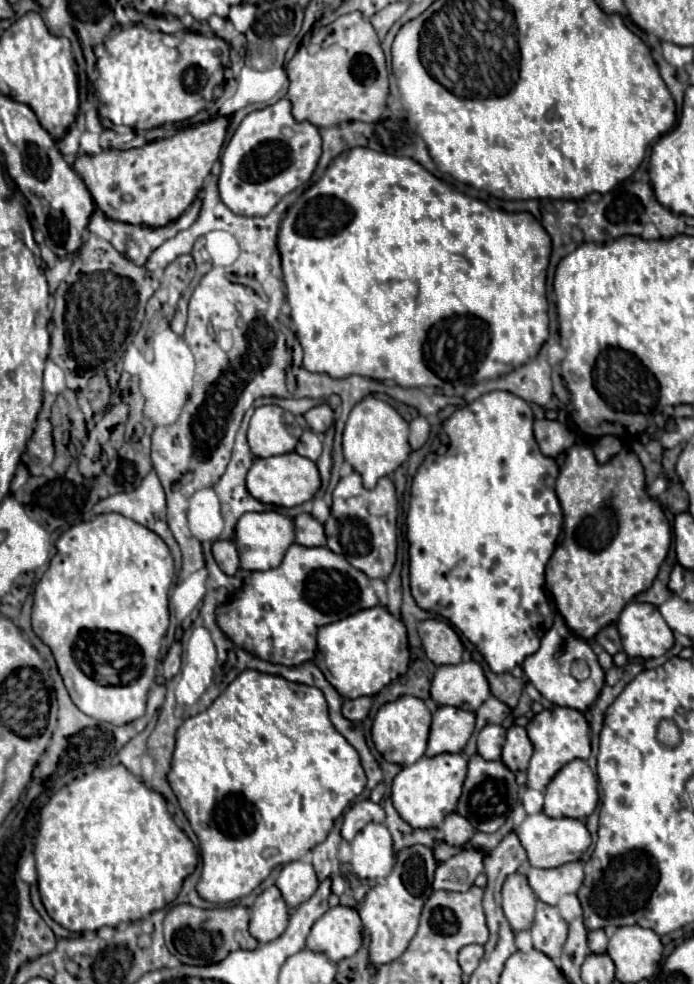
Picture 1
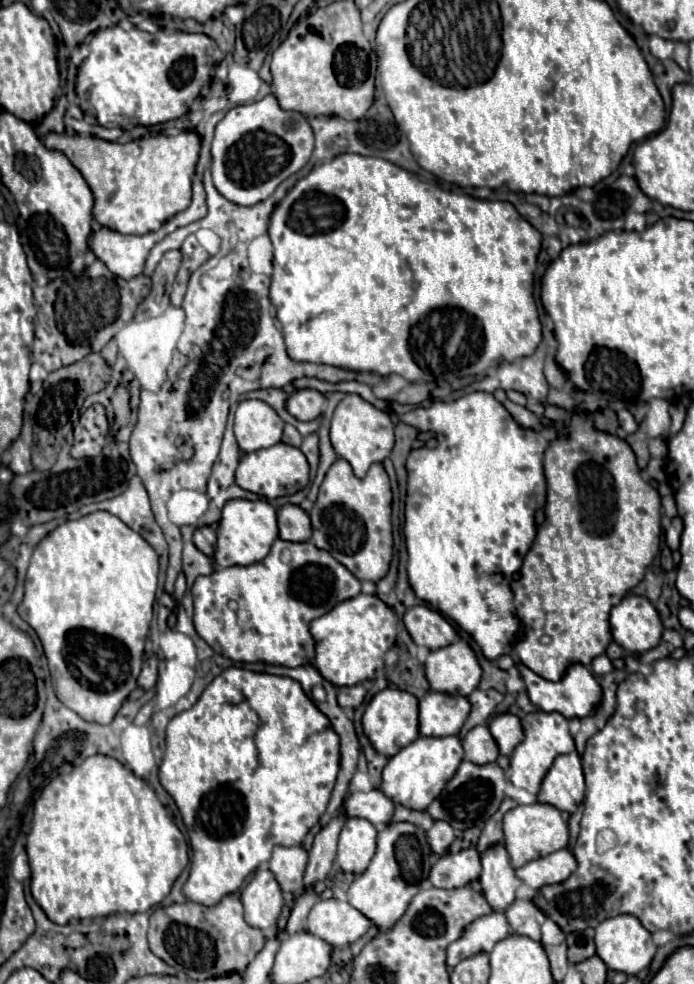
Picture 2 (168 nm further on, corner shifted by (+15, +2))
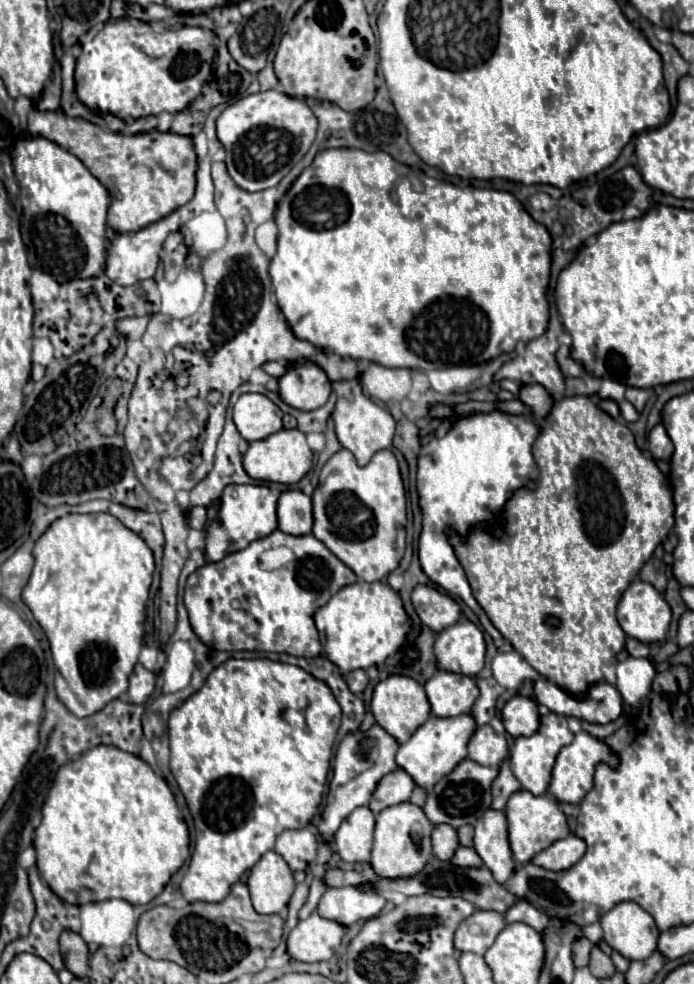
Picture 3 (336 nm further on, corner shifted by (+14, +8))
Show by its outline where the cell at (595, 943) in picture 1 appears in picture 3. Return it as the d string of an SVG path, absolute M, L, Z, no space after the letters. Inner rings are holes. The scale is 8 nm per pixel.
M579 938L573 946L573 962L575 968L583 968L589 964L589 952L591 952L591 942L587 938Z

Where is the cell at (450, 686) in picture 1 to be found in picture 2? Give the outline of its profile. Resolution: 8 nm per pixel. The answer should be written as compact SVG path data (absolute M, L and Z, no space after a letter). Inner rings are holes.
M464 640L430 652L424 670L432 692L456 696L470 696L482 676L476 654Z

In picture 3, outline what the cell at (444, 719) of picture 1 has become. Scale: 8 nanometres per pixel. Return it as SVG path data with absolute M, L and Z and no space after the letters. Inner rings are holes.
M439 670L433 678L429 678L425 692L435 716L459 716L461 712L471 712L479 696L475 678L449 670Z

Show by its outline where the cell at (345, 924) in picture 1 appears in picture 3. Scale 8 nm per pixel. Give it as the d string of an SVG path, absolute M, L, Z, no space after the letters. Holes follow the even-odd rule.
M357 886L327 888L317 906L317 912L329 920L351 926L359 920L377 916L383 910L385 902L387 900L377 890L361 890Z

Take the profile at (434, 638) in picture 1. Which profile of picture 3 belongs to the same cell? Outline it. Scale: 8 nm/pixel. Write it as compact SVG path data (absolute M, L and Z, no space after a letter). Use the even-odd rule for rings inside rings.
M417 584L415 590L411 592L411 600L421 622L427 624L433 632L441 632L441 628L459 622L461 614L459 604L451 596L439 592L437 588L431 588L427 584Z

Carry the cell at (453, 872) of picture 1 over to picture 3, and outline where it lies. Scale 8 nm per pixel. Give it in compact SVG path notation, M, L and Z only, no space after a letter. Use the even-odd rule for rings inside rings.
M465 846L457 848L451 862L457 864L457 866L463 866L463 868L479 868L479 866L483 866L483 860L477 856L477 852L473 848L465 848Z

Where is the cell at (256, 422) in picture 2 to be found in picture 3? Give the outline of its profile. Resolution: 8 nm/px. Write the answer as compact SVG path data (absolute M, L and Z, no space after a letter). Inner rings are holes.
M241 394L233 406L233 422L247 442L279 432L281 418L283 412L265 394Z

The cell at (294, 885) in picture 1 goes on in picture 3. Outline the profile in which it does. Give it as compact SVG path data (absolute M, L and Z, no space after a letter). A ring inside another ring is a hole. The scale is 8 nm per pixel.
M311 828L285 830L275 842L275 852L287 860L293 872L307 870L307 866L317 858L317 848L319 838L315 832L311 832Z

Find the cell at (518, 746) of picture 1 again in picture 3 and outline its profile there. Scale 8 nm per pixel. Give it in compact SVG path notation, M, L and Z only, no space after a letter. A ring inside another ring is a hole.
M513 696L503 708L503 724L511 736L531 736L539 728L537 702L525 696Z

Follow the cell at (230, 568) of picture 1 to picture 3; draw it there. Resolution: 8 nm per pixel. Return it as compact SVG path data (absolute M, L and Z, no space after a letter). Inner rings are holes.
M201 506L189 508L185 516L187 516L187 524L189 524L191 528L195 528L195 530L201 530L201 528L205 526L205 516L207 516L205 508L201 508Z

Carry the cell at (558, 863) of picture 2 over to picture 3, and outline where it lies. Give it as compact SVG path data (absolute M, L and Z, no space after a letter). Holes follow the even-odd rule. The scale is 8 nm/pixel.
M571 834L567 838L553 842L543 852L539 852L533 858L533 864L541 866L545 870L567 870L585 854L585 850L587 850L585 840Z

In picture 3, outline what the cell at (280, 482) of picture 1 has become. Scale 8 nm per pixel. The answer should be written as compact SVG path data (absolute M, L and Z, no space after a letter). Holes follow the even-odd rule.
M279 430L263 440L251 442L249 450L245 452L243 464L245 464L245 472L249 472L251 478L255 480L267 480L267 482L281 482L281 484L297 484L311 468L311 450L307 446L305 434L301 430Z

